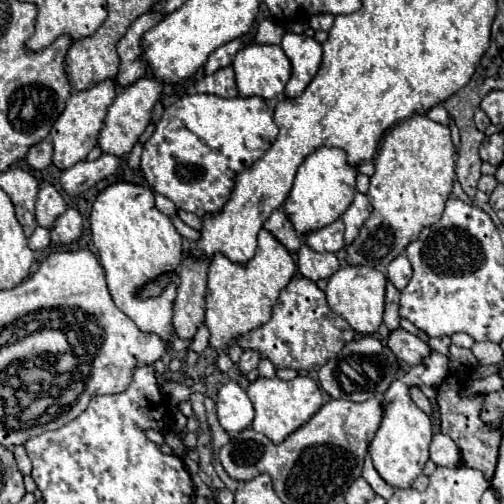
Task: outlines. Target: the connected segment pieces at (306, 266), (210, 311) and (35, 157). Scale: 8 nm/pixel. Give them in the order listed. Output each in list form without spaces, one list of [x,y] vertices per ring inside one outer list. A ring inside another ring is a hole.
[[[302,245],[298,251],[298,271],[312,279],[328,279],[340,269],[340,261],[334,253],[316,253],[308,245]]]
[[[266,229],[258,233],[258,247],[248,263],[234,263],[226,255],[216,253],[210,261],[206,295],[206,325],[210,329],[210,345],[222,351],[230,341],[270,321],[272,307],[294,273],[296,263],[292,255]]]
[[[44,139],[44,141],[40,141],[38,145],[34,145],[34,147],[28,151],[26,161],[28,161],[28,165],[30,165],[32,169],[36,169],[36,171],[46,169],[46,167],[52,163],[52,141]]]

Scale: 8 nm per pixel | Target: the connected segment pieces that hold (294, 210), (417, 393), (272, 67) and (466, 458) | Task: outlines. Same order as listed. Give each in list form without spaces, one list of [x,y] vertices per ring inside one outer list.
[[[320,147],[312,155],[308,155],[298,167],[292,191],[284,201],[284,211],[294,223],[296,231],[304,235],[340,219],[356,193],[356,175],[358,169],[348,163],[344,149]]]
[[[412,389],[410,391],[410,395],[412,395],[412,401],[426,413],[426,415],[432,415],[432,405],[430,405],[430,401],[428,401],[428,397],[420,391],[420,389]]]
[[[260,43],[246,45],[236,53],[232,67],[236,73],[236,85],[240,97],[258,95],[262,99],[274,99],[284,93],[284,87],[290,79],[290,59],[284,55],[284,51],[278,45],[260,45]]]
[[[450,375],[440,387],[438,387],[438,405],[440,405],[440,417],[442,417],[442,433],[448,435],[460,449],[462,461],[468,467],[480,469],[486,479],[492,479],[492,473],[496,469],[498,461],[498,447],[500,447],[500,431],[492,429],[490,425],[482,423],[480,409],[482,409],[482,395],[474,397],[460,397],[460,379],[456,375]]]

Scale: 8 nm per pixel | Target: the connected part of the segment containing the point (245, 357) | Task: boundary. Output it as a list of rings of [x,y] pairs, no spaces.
[[[244,351],[240,361],[238,361],[238,369],[242,375],[248,375],[248,371],[252,371],[260,361],[260,355],[256,351]]]

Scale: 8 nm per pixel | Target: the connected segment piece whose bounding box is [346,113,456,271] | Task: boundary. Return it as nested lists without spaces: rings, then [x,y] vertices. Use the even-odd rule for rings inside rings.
[[[420,113],[394,125],[384,135],[376,155],[376,173],[370,177],[368,191],[374,211],[362,225],[354,243],[346,247],[346,261],[350,265],[368,265],[384,271],[384,265],[404,253],[406,245],[416,241],[424,227],[434,225],[440,219],[456,177],[454,151],[450,127]]]

